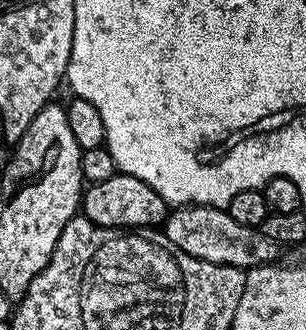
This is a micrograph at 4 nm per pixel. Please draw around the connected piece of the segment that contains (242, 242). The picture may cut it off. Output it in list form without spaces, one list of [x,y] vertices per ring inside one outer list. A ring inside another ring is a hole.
[[[202,204],[177,206],[169,210],[167,219],[162,224],[162,234],[182,253],[190,253],[190,257],[198,257],[210,261],[214,265],[230,265],[241,269],[266,267],[277,262],[282,254],[279,243],[270,241],[258,227],[238,225],[234,217],[226,209],[207,207]]]

